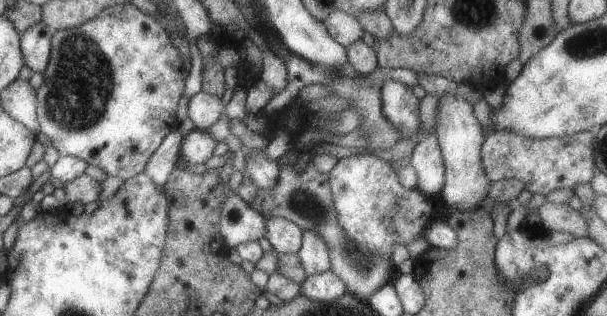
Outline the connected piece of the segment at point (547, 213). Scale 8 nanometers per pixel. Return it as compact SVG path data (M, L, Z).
M544 201L537 208L543 232L556 230L567 232L576 238L588 236L587 222L580 211L570 208L567 203Z

